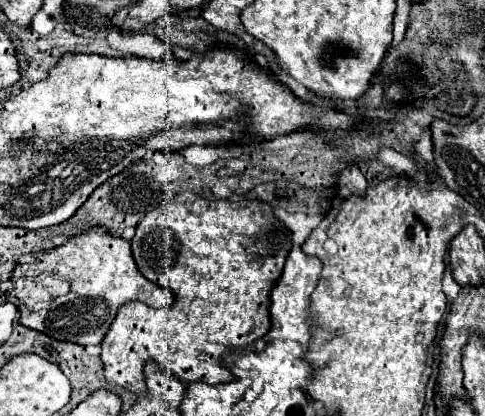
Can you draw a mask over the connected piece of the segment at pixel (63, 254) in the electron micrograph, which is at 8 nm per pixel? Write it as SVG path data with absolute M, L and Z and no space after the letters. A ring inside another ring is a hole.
M90 225L80 235L72 237L68 243L44 251L40 261L34 265L18 263L16 277L20 275L40 275L56 273L70 281L70 293L52 301L48 309L20 317L24 327L42 331L58 341L72 341L78 345L100 345L110 323L114 321L118 307L128 301L142 301L150 307L168 307L172 303L172 291L148 281L138 269L130 253L130 243L112 237L104 227Z

